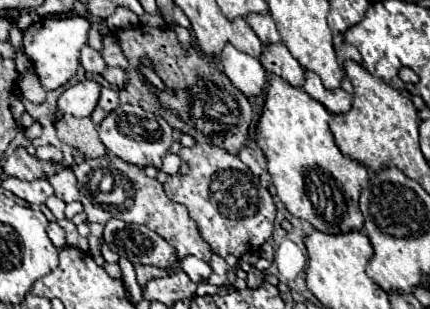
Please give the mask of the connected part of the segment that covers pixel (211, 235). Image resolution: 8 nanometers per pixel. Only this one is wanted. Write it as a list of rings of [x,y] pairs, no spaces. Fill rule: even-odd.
[[[196,143],[192,149],[182,147],[180,157],[190,165],[190,173],[170,175],[164,191],[172,201],[186,205],[190,217],[198,223],[200,235],[208,241],[212,251],[220,257],[234,255],[240,259],[244,253],[260,249],[260,245],[272,235],[276,215],[268,189],[260,187],[260,181],[236,155],[230,155],[216,145]]]

